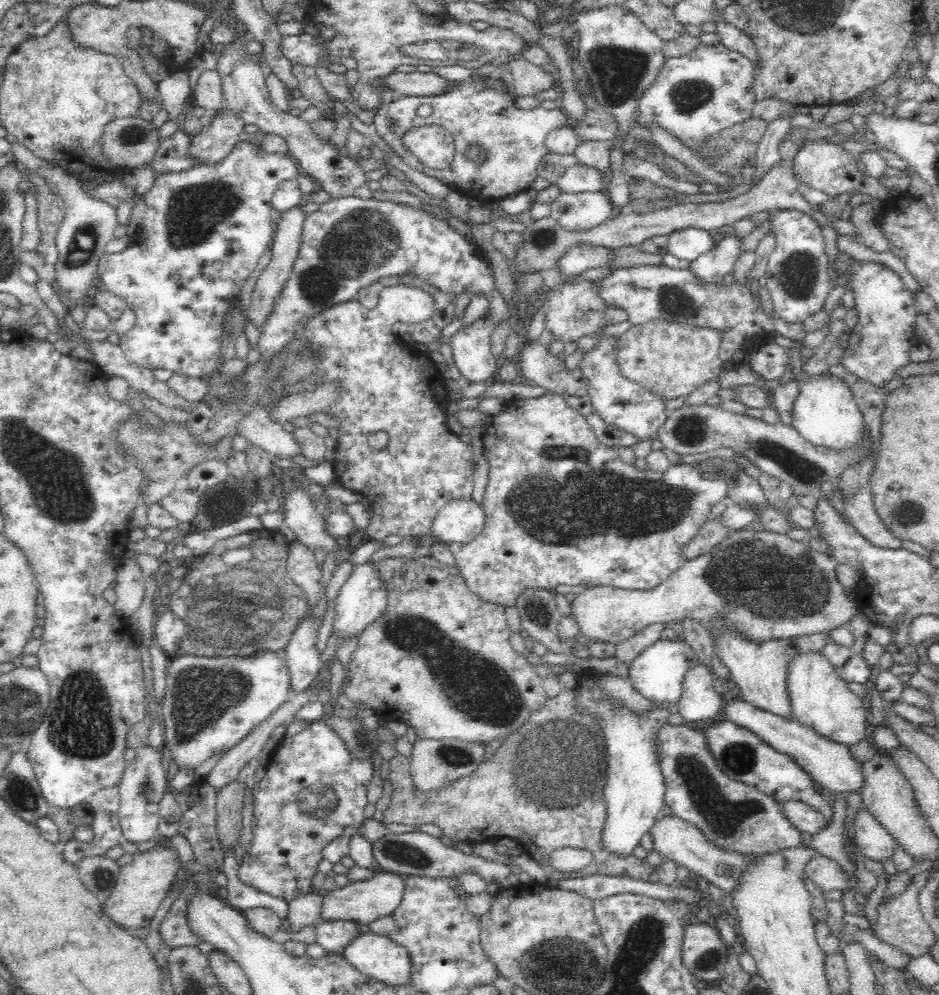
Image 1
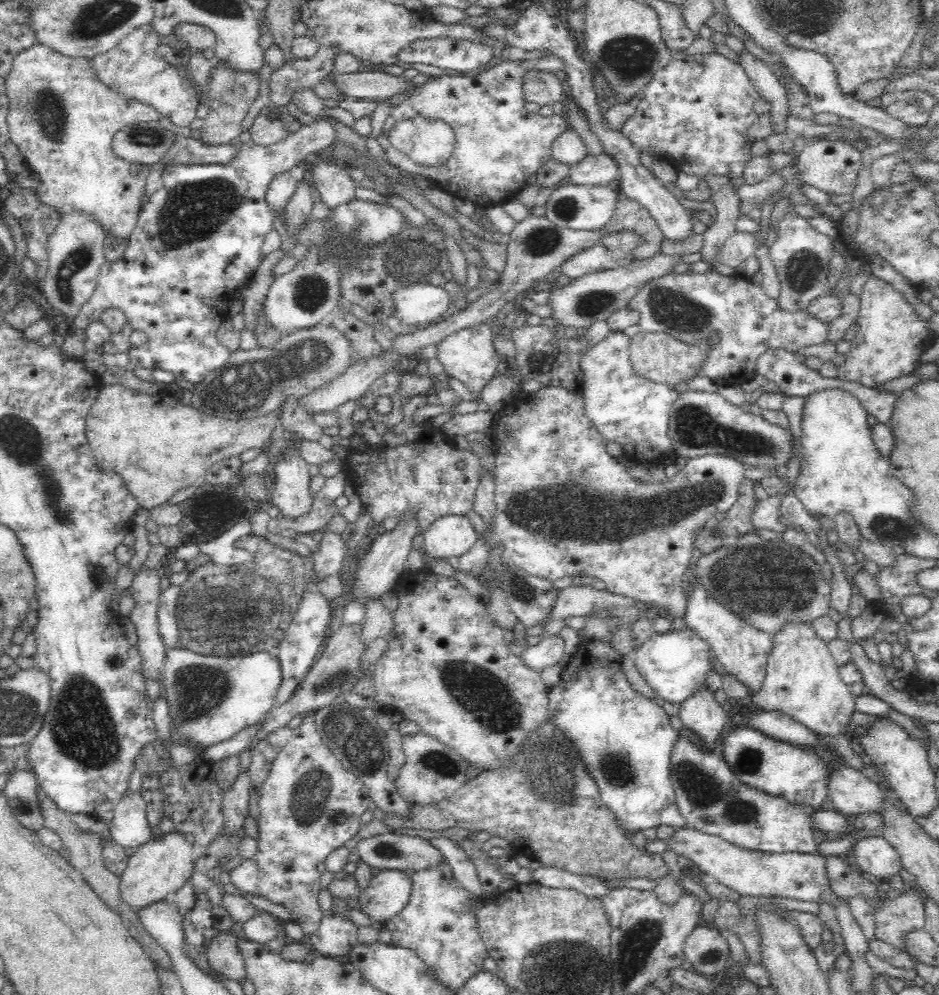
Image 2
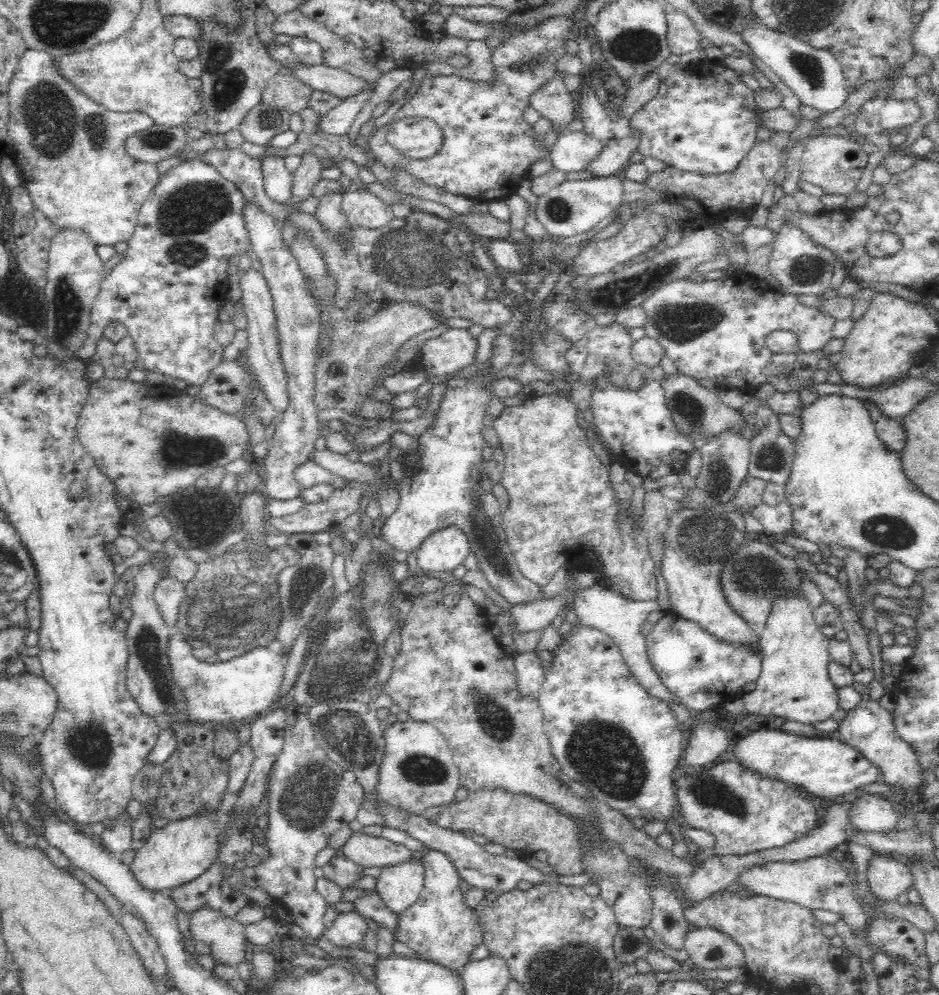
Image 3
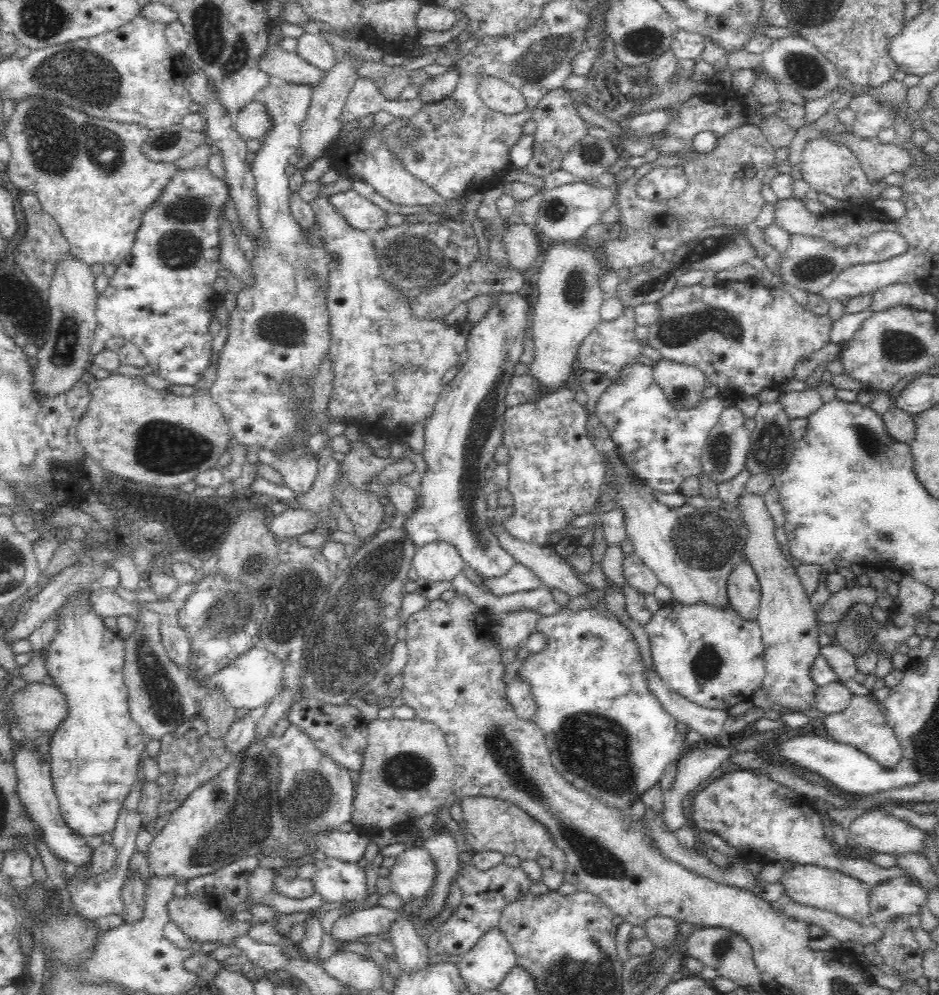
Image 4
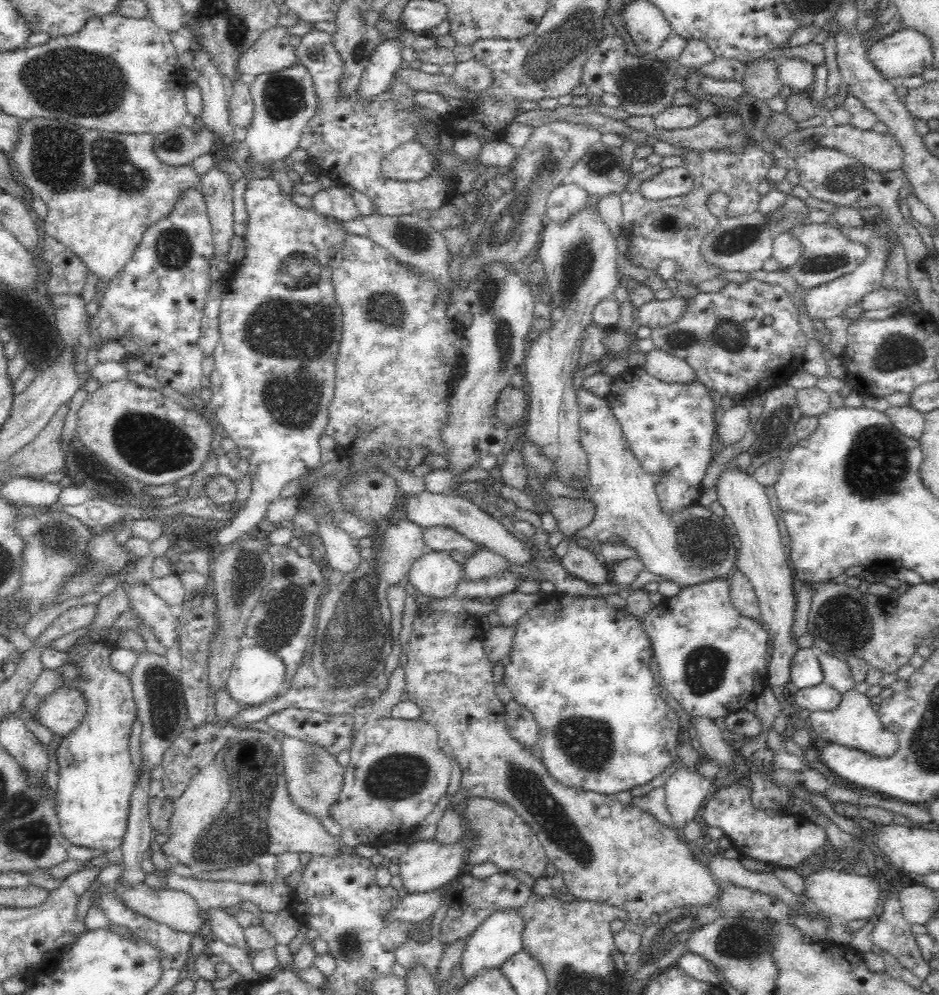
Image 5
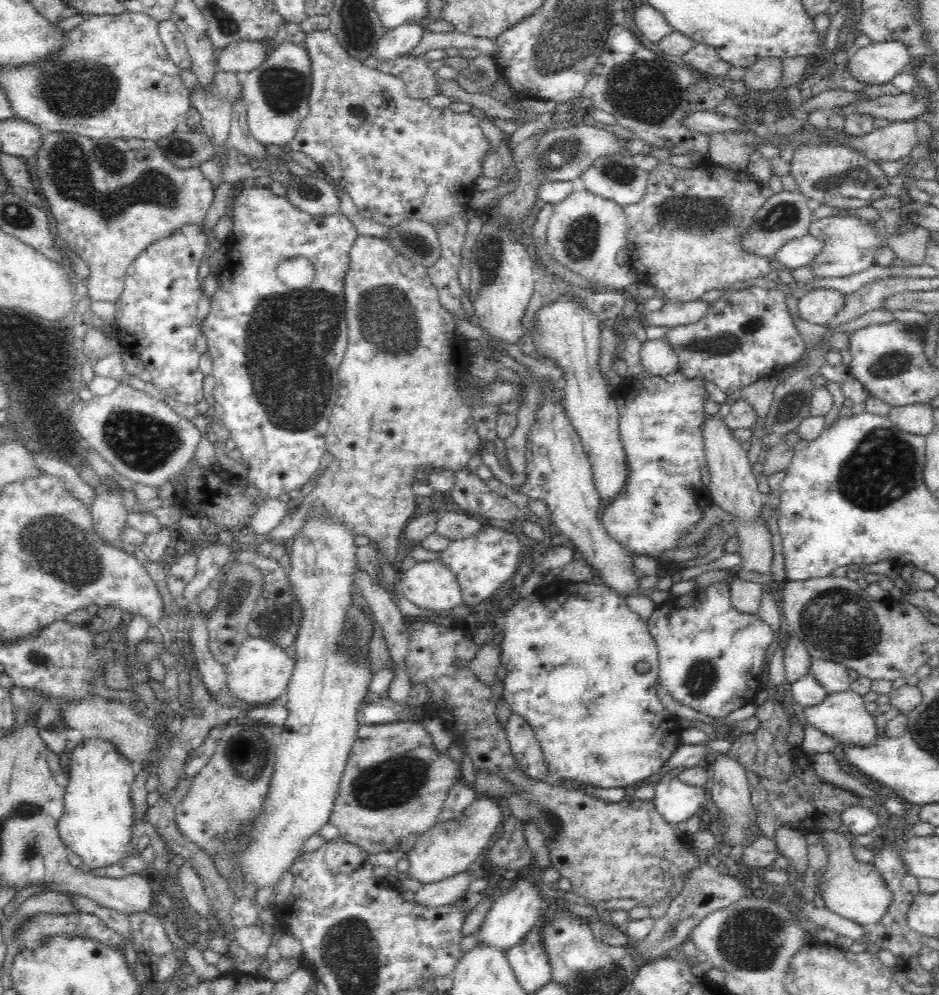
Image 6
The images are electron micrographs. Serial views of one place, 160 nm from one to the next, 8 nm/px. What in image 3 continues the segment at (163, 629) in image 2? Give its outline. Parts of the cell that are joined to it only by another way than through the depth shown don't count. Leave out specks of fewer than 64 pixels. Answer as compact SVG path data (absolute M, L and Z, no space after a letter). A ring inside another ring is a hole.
M167 576L158 581L154 586L152 596L162 614L162 619L168 627L175 628L179 618L181 602L185 597L186 583L176 580L174 577Z

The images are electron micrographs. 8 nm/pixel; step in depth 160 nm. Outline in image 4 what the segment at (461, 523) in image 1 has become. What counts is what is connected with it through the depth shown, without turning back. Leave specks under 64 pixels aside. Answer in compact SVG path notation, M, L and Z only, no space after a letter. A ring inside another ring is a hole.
M441 540L418 547L412 563L419 578L428 582L451 582L466 565L456 546Z

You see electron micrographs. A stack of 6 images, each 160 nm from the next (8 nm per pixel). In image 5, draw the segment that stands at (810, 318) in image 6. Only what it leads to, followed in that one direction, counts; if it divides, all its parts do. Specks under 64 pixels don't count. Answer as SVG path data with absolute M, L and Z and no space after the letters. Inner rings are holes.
M868 224L863 228L847 228L842 225L841 231L850 240L865 244L868 249L868 254L866 254L866 258L864 258L862 264L857 266L852 274L842 276L834 281L807 290L805 294L805 308L808 316L812 319L820 319L823 321L827 318L843 316L846 308L858 303L865 294L878 290L878 288L881 287L886 256L888 256L888 252L892 250L890 241L886 241L884 237L880 237L878 233L873 232Z

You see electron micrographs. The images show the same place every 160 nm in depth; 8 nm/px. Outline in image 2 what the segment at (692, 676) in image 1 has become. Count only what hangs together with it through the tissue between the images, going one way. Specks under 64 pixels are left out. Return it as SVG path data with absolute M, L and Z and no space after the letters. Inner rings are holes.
M707 685L681 702L679 717L683 728L692 730L704 746L712 746L725 730L724 706L714 699Z

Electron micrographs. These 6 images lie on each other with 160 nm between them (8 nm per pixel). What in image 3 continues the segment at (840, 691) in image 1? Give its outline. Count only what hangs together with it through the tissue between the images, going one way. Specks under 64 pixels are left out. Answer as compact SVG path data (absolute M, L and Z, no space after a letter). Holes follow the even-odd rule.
M778 597L774 602L766 625L759 629L761 673L754 688L741 697L746 713L761 716L774 714L783 719L810 724L816 720L826 720L838 710L837 688L830 681L826 668L826 664L831 661L828 650L829 638L816 625L813 610L808 599L804 597Z

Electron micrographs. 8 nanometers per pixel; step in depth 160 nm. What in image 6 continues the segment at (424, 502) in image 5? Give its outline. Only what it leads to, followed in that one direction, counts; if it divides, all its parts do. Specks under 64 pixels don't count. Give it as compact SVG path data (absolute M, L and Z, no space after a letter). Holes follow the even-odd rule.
M448 510L440 516L435 533L450 541L463 540L482 530L482 526L486 524L478 517L467 515L461 511Z

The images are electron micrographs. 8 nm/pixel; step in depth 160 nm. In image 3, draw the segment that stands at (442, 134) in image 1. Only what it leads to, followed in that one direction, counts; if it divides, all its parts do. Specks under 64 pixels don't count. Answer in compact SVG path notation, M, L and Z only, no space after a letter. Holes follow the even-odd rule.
M404 117L393 123L387 131L387 143L403 158L430 158L438 148L442 147L443 135L430 119Z

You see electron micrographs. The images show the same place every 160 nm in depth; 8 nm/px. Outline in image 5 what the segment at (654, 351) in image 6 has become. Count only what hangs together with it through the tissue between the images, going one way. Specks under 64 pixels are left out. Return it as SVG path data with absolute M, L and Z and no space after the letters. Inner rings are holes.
M654 347L645 353L644 368L648 374L664 382L692 382L697 380L694 369L685 360Z

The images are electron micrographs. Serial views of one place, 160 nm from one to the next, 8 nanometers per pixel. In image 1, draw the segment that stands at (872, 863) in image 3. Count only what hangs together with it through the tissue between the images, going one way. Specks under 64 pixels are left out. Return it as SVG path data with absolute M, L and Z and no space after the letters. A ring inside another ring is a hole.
M864 805L856 808L854 830L856 843L864 857L879 862L891 858L895 847L894 837Z

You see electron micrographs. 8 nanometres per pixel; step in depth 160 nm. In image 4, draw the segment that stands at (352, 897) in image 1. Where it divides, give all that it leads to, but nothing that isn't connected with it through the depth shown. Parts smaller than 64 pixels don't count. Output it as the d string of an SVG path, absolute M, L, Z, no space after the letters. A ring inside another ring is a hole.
M424 847L406 849L390 866L391 890L409 906L416 906L429 892L435 879L435 864Z

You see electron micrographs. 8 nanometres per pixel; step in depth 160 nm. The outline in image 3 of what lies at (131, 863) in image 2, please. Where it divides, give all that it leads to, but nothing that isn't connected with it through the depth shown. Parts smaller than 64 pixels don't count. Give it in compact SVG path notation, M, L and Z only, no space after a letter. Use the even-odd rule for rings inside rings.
M222 800L218 802L216 810L196 812L194 816L186 816L180 820L172 820L161 829L155 828L146 843L135 850L135 857L129 869L135 876L135 880L144 889L158 892L186 884L200 874L206 872L210 865L218 858L223 838L238 827L257 829L256 808L235 808L232 806L226 810Z

